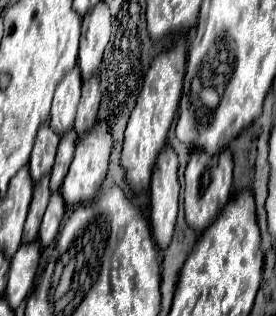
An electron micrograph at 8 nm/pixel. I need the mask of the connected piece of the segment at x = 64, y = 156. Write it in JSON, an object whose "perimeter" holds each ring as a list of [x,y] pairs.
{"perimeter":[[[71,129],[67,133],[61,135],[59,147],[57,147],[57,157],[55,157],[55,165],[51,171],[51,191],[59,191],[61,183],[69,171],[71,159],[73,159],[73,151],[75,151],[75,143],[77,143],[77,133]]]}

